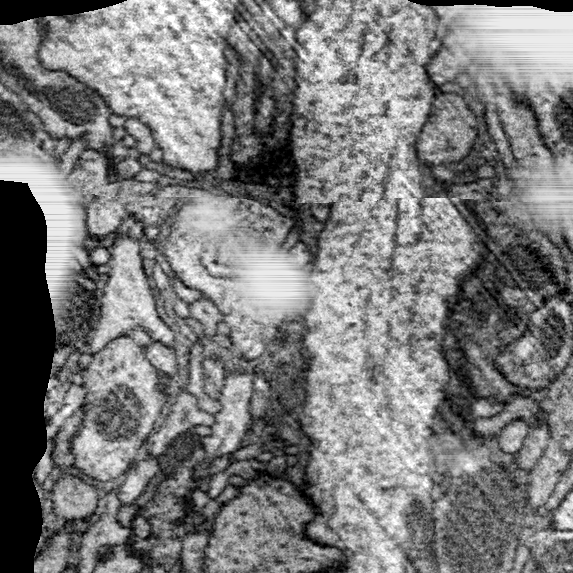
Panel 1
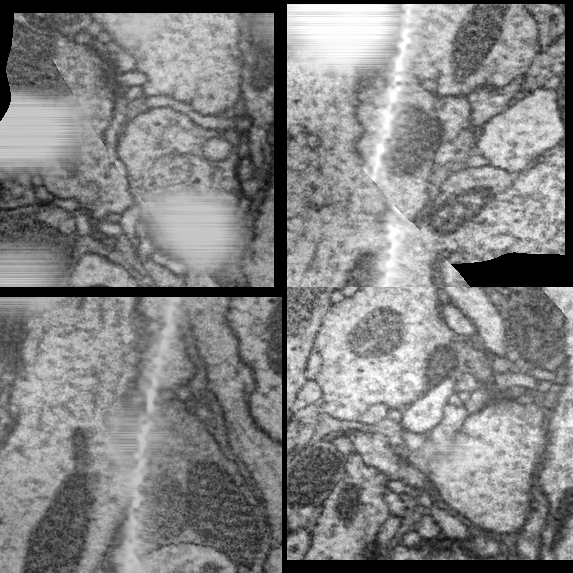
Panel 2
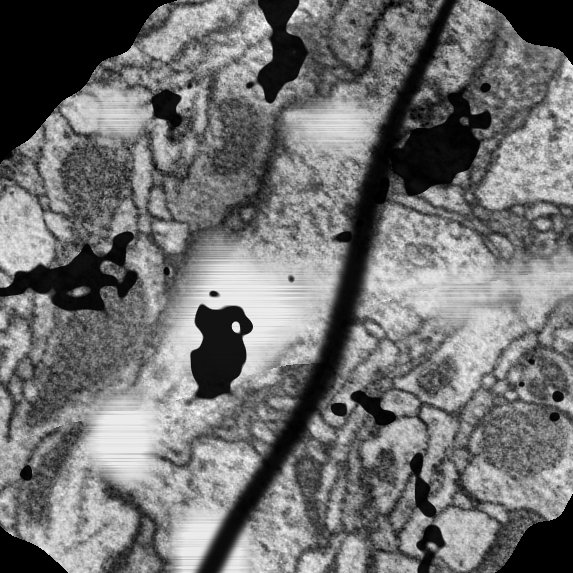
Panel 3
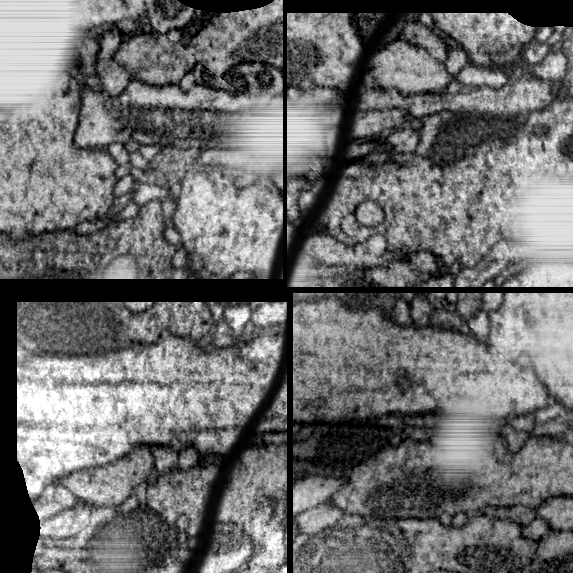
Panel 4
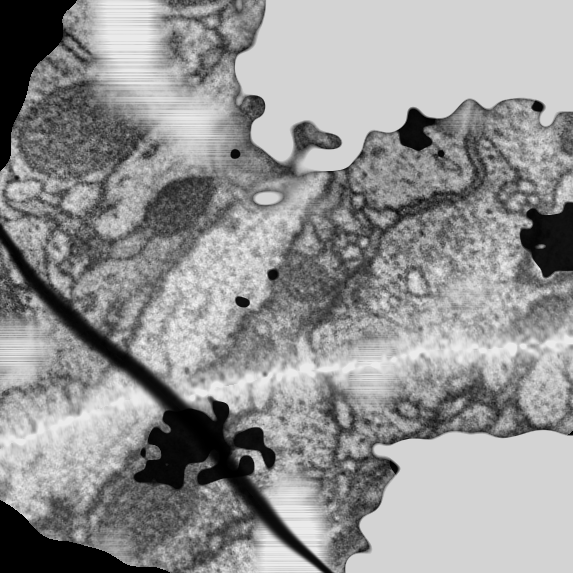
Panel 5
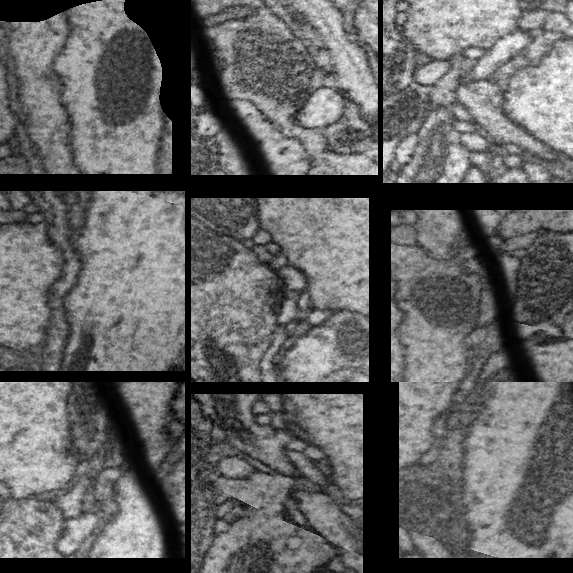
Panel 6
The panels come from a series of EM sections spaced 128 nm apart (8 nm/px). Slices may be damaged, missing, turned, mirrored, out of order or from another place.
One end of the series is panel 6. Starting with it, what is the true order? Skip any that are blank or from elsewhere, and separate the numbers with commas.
6, 2, 1, 3, 4, 5

